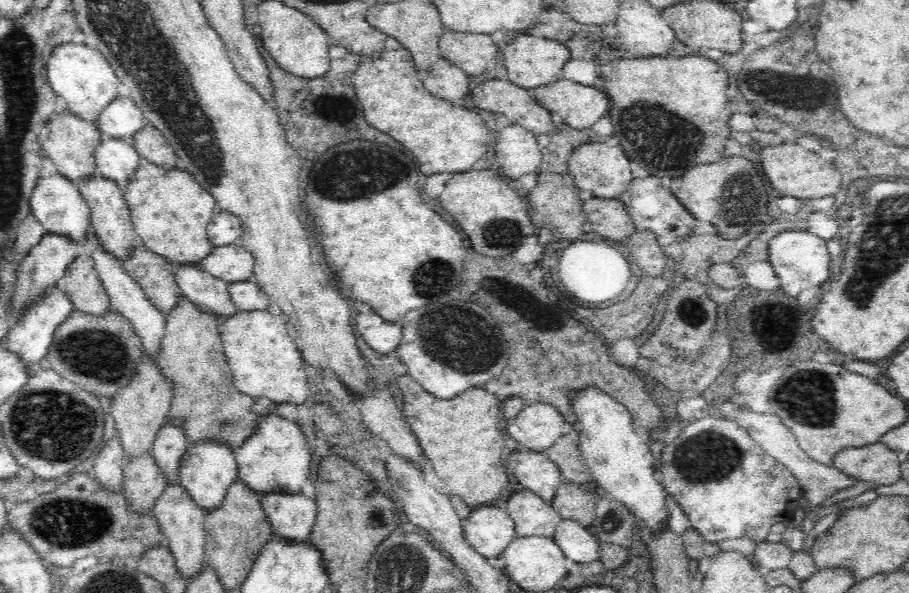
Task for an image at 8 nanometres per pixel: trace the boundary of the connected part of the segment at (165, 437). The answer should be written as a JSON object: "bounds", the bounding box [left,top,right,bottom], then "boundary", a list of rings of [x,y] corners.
{"bounds":[151,422,187,486],"boundary":[[[165,422],[152,446],[151,455],[169,486],[180,485],[180,462],[187,450],[184,431]]]}

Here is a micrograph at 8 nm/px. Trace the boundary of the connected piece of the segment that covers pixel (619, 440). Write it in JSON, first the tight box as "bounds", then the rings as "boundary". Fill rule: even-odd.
{"bounds":[572,389,670,534],"boundary":[[[596,389],[580,390],[572,402],[572,407],[574,407],[574,412],[578,415],[581,424],[579,448],[582,457],[590,467],[592,477],[596,478],[602,488],[606,490],[607,496],[623,504],[644,524],[644,528],[650,532],[649,534],[660,534],[666,528],[669,528],[670,509],[668,509],[666,498],[670,494],[664,490],[663,483],[656,481],[656,478],[654,478],[654,474],[656,474],[656,467],[654,466],[656,456],[654,455],[658,453],[636,433],[629,410],[623,404],[616,402],[611,396]]]}

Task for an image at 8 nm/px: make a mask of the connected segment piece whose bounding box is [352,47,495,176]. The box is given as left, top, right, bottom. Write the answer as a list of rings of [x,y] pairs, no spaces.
[[[404,47],[382,51],[370,60],[362,62],[358,70],[352,74],[352,84],[360,102],[364,104],[366,120],[374,128],[388,132],[392,138],[396,138],[406,148],[410,148],[416,154],[416,158],[420,160],[422,172],[428,176],[436,174],[436,172],[466,172],[466,170],[470,170],[480,158],[486,157],[484,154],[486,154],[486,148],[490,142],[488,132],[495,123],[492,120],[484,122],[484,118],[478,112],[472,112],[466,108],[456,108],[450,102],[432,96],[424,88],[418,74],[420,71],[414,64],[412,53]]]

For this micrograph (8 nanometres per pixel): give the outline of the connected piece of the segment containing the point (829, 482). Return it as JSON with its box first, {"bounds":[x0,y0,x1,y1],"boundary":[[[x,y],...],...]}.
{"bounds":[724,406,858,533],"boundary":[[[736,406],[734,414],[728,414],[724,416],[724,419],[728,419],[737,422],[746,432],[755,440],[755,442],[762,446],[762,449],[769,455],[774,457],[779,463],[784,464],[787,471],[790,471],[793,476],[796,476],[800,485],[802,485],[802,496],[808,499],[808,516],[804,518],[802,522],[802,529],[807,533],[814,528],[814,524],[820,514],[821,502],[824,502],[829,496],[832,496],[838,490],[848,488],[852,485],[856,485],[858,480],[846,476],[842,471],[838,470],[835,466],[824,466],[819,462],[813,461],[808,457],[799,446],[797,438],[793,435],[793,432],[782,422],[779,416],[770,412],[765,414],[759,414],[753,412],[749,407]]]}

